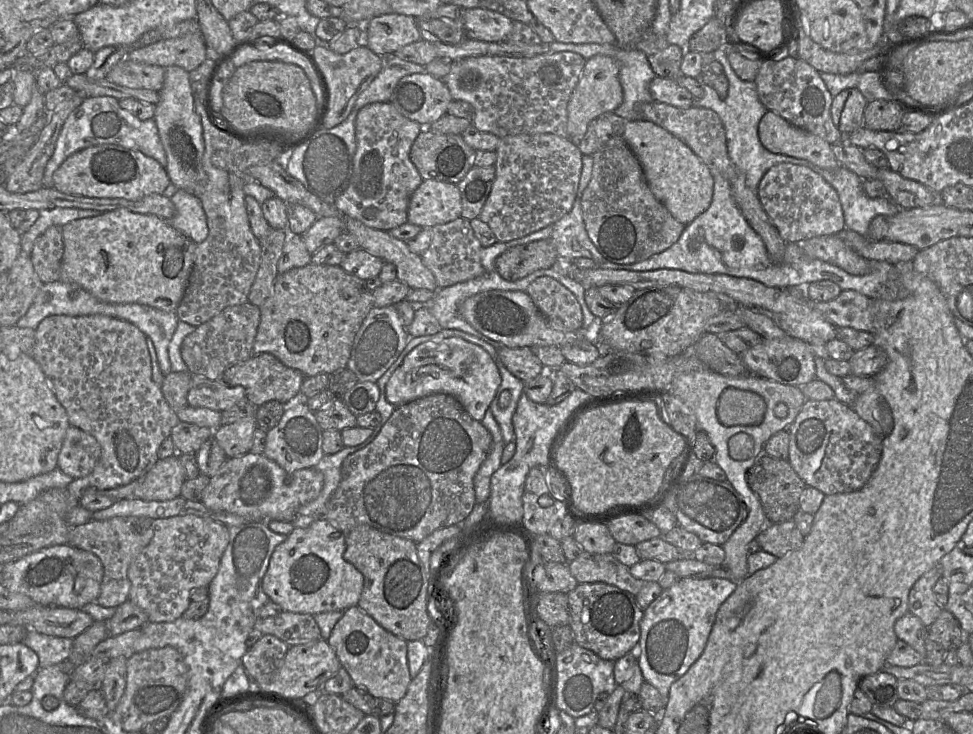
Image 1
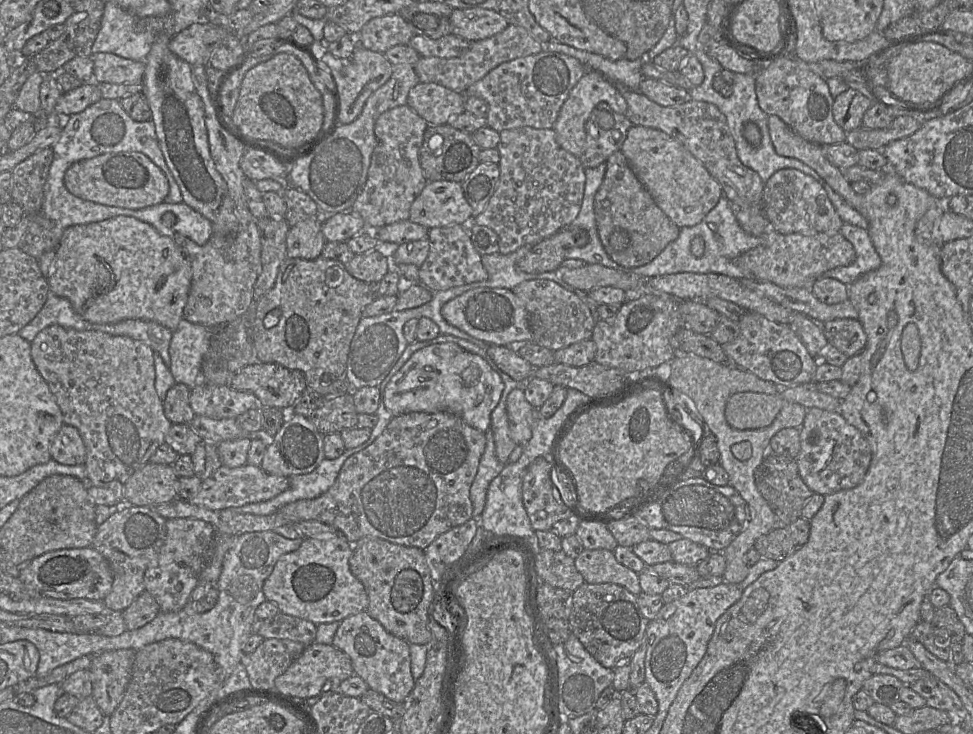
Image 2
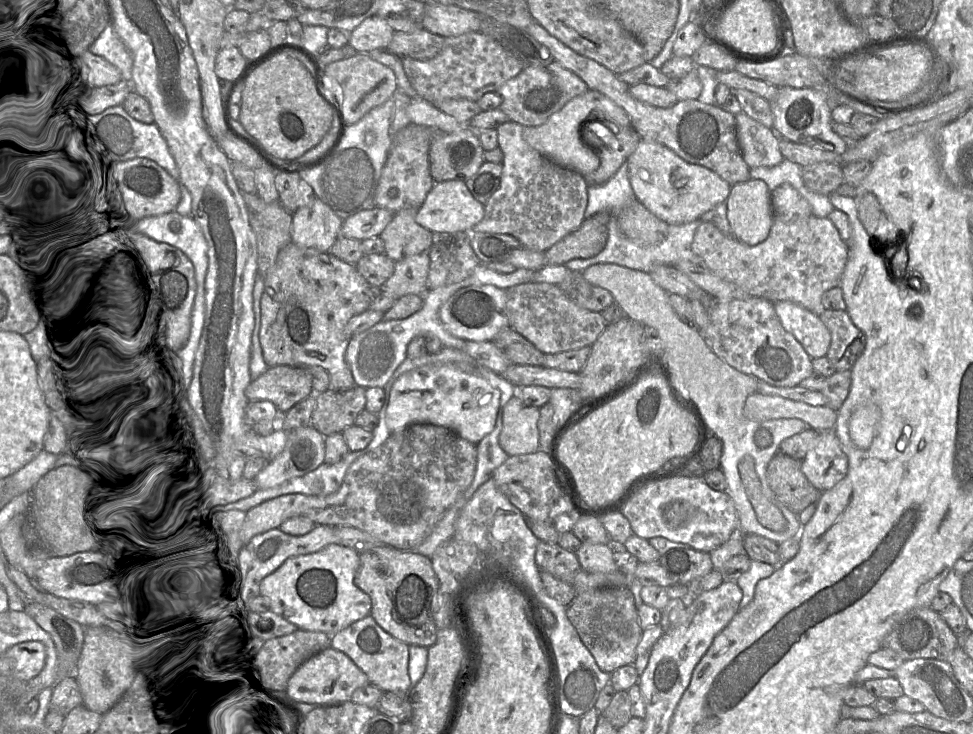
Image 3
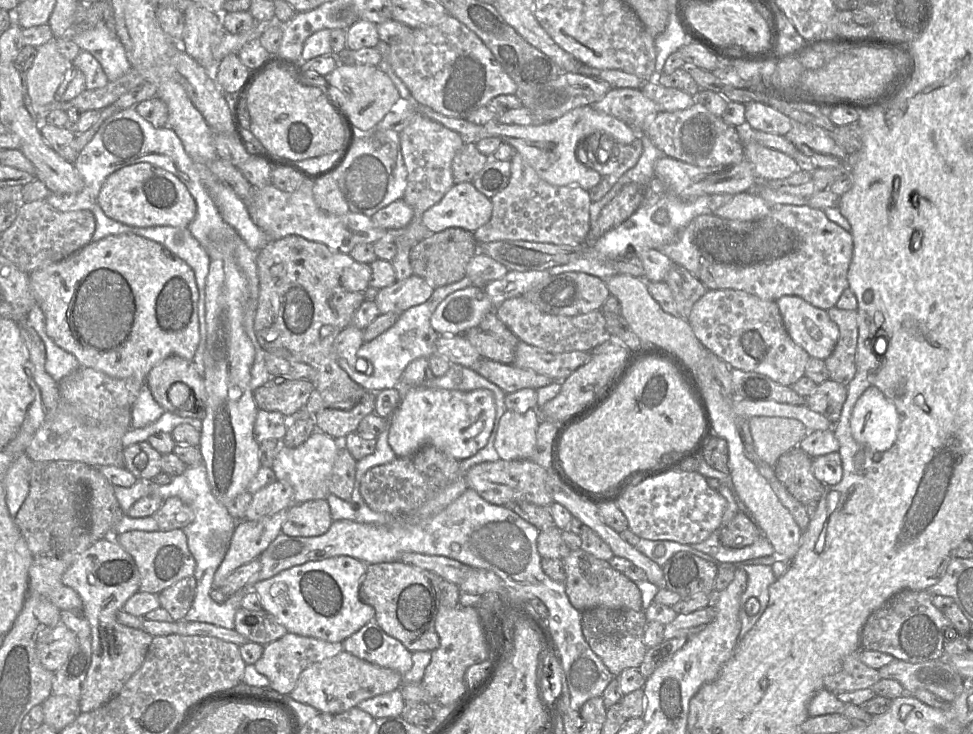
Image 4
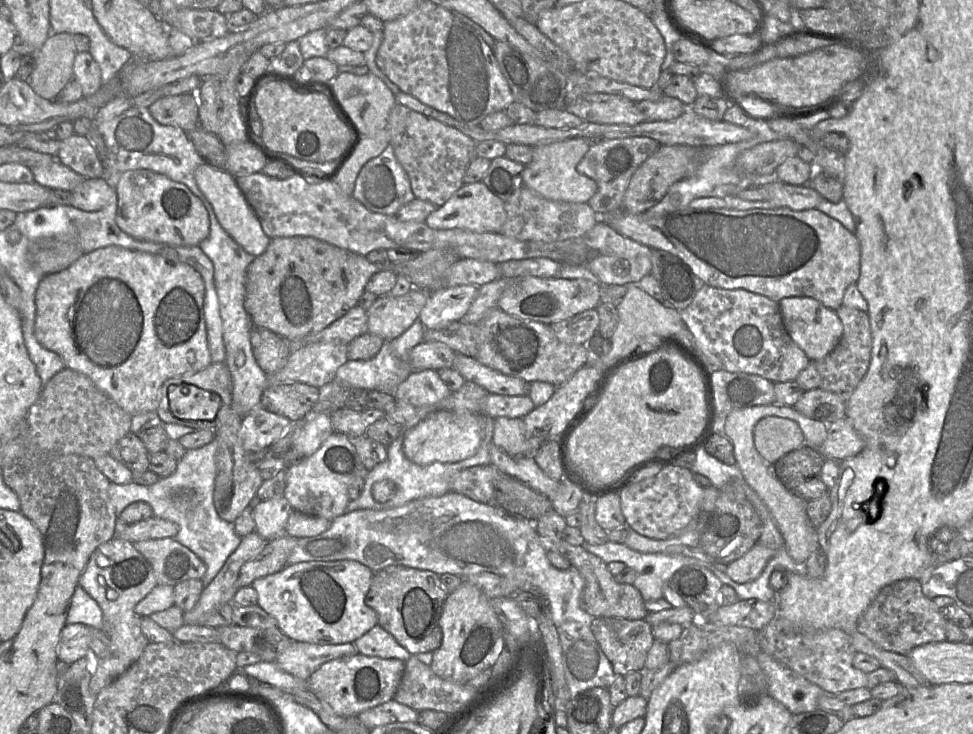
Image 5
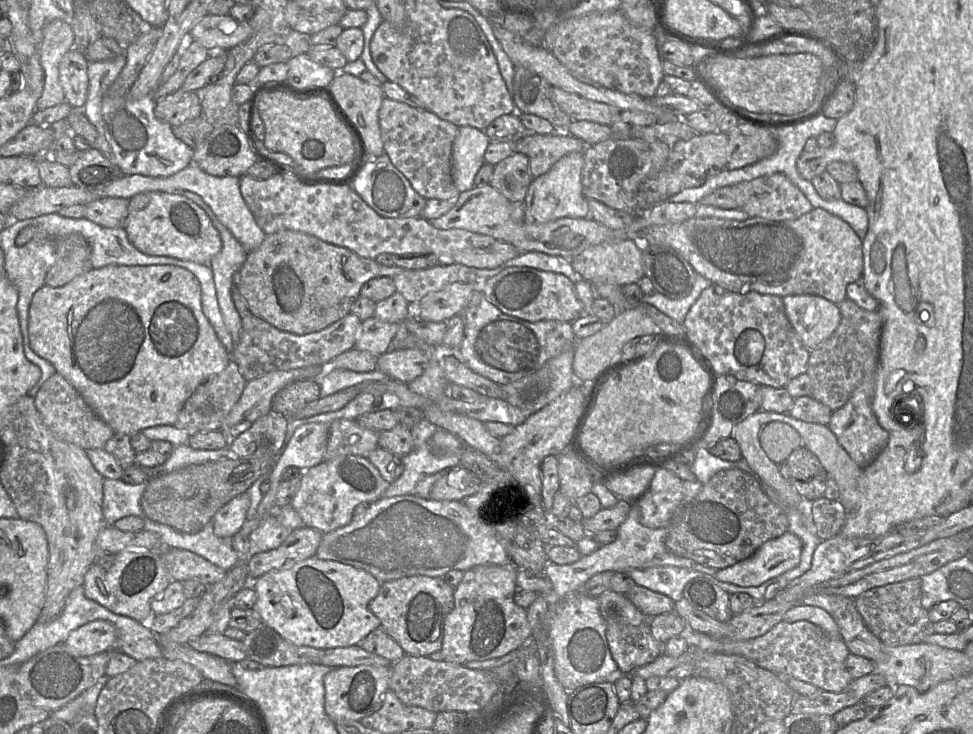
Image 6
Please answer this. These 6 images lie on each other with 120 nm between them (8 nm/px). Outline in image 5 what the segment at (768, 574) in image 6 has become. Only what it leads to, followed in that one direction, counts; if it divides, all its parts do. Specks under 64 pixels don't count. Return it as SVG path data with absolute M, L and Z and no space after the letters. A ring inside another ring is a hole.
M755 543L742 557L727 564L725 572L736 583L753 581L774 555L774 549Z

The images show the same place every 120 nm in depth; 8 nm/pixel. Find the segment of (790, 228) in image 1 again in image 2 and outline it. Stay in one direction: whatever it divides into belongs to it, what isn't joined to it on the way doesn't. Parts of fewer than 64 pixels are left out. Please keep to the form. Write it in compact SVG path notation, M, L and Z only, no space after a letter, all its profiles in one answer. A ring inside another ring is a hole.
M796 169L778 170L767 180L762 192L762 211L770 229L781 234L837 234L843 225L822 185Z

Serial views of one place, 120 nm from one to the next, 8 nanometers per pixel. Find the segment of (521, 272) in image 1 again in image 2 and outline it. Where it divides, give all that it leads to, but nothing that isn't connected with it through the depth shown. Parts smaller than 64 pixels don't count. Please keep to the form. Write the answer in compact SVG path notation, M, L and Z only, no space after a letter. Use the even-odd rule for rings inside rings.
M565 228L534 245L516 266L525 273L556 271L565 260L565 254L569 249L583 247L588 242L587 231L580 228Z

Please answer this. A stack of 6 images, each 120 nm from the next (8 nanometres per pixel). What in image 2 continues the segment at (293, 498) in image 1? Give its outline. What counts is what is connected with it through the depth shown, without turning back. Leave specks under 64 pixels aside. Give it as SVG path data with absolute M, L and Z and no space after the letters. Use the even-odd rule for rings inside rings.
M246 463L240 467L229 468L221 465L211 476L202 480L199 492L189 502L209 510L223 510L270 500L288 487L288 477L268 474L260 466Z

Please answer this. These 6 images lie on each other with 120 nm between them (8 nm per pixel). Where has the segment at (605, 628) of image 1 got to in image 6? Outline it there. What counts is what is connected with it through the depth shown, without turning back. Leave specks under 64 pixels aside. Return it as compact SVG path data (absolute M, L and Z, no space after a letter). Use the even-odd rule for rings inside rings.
M648 621L640 625L606 624L605 635L611 656L624 674L651 663L662 653Z

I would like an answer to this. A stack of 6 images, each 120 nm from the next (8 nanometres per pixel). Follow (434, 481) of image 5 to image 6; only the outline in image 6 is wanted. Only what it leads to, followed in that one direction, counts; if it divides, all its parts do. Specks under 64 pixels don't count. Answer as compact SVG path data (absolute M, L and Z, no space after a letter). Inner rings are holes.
M414 440L413 450L402 457L404 466L403 472L398 479L390 483L383 497L393 497L413 493L417 483L426 475L438 473L444 470L449 470L460 464L460 455L452 456L436 456L430 449L429 444L423 443L418 448L417 442Z

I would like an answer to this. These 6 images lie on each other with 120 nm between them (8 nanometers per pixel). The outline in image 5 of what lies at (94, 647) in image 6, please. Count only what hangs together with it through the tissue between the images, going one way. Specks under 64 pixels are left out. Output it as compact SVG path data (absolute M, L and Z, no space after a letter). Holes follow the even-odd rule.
M66 624L60 634L57 657L60 663L71 664L91 653L91 627L82 624Z

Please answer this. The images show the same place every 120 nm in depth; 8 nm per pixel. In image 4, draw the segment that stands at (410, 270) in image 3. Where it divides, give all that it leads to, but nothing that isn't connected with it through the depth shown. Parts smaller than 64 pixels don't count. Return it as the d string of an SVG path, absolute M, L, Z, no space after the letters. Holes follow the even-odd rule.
M412 274L404 280L396 281L393 285L380 289L374 301L381 315L402 314L426 302L434 290L424 279Z

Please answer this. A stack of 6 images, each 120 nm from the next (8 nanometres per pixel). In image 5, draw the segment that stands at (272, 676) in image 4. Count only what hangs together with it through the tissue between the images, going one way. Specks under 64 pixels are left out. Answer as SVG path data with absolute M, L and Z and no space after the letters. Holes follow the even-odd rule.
M291 641L275 663L300 680L307 680L322 664L359 653L353 643L313 644Z

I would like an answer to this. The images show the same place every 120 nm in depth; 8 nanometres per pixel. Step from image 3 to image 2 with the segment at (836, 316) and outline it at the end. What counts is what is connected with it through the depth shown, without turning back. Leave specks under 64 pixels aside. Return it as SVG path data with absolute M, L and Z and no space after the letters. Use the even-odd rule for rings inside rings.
M841 318L820 324L828 345L847 357L860 354L867 343L867 335L858 319Z

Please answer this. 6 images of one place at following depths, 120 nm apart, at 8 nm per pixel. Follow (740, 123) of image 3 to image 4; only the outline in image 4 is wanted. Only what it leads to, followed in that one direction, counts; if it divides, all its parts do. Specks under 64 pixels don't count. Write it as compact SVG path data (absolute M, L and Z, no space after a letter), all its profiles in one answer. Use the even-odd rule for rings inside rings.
M756 141L743 143L744 158L752 163L758 181L781 180L800 171L795 159Z

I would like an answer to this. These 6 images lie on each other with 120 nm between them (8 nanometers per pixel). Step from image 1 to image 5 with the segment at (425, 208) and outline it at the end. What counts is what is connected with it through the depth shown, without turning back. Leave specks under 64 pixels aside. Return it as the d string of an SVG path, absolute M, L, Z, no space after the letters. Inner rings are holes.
M482 182L464 184L442 206L429 214L425 223L432 229L464 229L474 233L499 233L506 221L504 201Z

